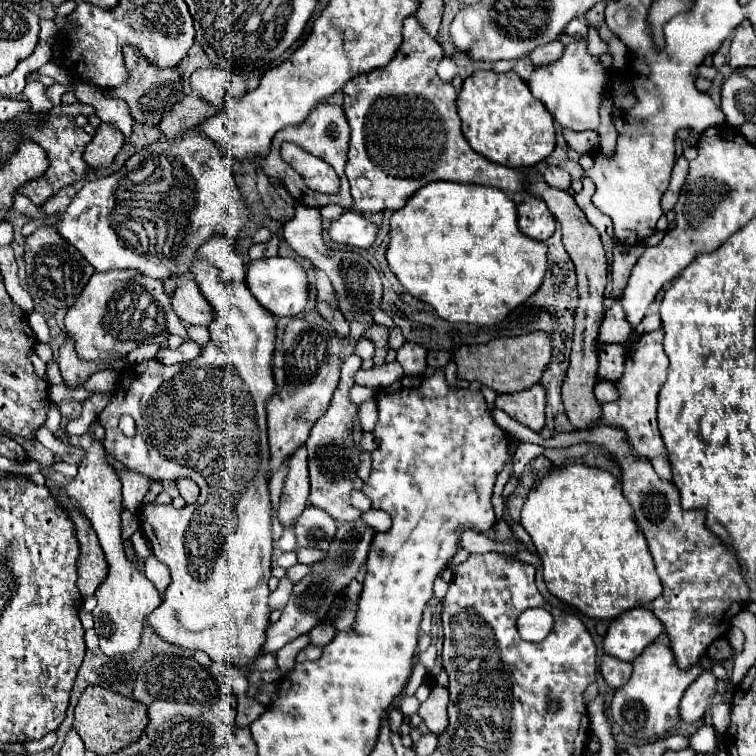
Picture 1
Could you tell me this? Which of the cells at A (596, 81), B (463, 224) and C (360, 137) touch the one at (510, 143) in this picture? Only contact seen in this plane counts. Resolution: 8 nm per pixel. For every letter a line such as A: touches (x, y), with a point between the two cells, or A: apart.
A: touches (543, 104)
B: apart
C: touches (469, 143)

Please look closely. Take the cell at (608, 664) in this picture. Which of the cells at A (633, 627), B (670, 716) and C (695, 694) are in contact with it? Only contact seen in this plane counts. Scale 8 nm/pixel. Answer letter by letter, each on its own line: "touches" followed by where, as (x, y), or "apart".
A: touches (616, 658)
B: touches (629, 677)
C: apart

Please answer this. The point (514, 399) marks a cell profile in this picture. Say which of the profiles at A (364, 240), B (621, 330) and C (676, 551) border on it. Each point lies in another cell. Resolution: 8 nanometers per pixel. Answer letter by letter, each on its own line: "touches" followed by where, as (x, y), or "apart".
A: apart
B: apart
C: touches (515, 419)

